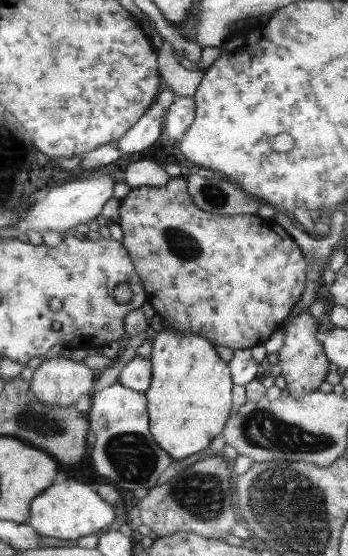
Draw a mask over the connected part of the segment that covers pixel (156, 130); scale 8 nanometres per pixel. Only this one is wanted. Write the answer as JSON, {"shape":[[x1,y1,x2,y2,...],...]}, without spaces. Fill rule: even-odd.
{"shape":[[171,89,160,91,154,104,114,143,115,146,124,153,138,153,148,149,160,137,168,107,177,97]]}

